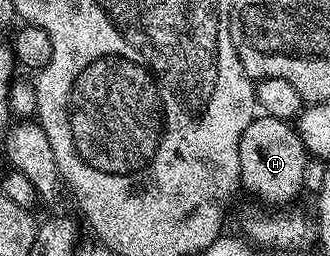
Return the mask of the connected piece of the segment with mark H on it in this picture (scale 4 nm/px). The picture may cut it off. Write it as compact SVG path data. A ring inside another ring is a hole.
M255 116L251 124L247 124L243 132L243 140L239 140L239 168L241 169L241 185L244 193L258 194L270 202L270 207L285 208L301 194L305 186L305 158L307 151L303 140L297 135L296 129L286 119Z

